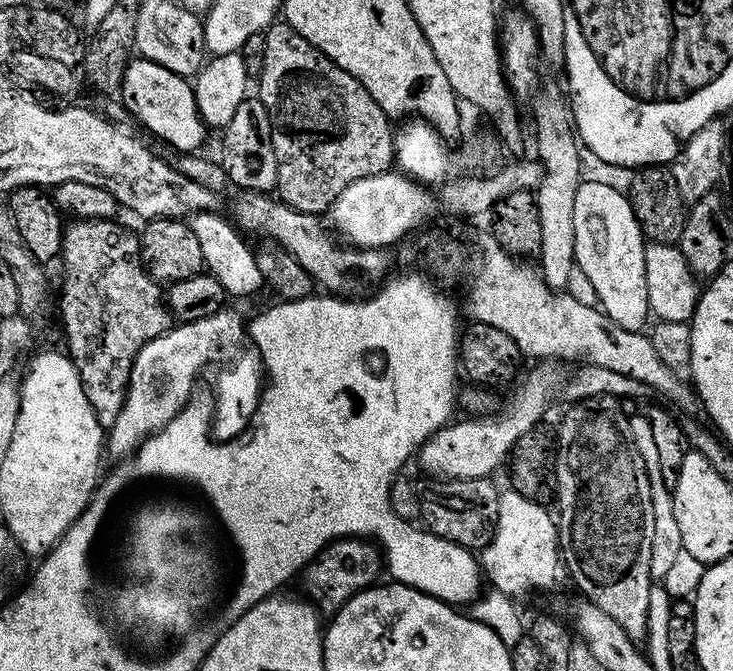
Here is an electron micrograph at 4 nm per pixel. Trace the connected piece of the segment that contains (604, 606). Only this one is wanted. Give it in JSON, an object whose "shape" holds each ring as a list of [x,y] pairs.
{"shape":[[[599,396],[582,400],[571,405],[572,408],[560,420],[560,432],[558,431],[558,443],[556,445],[556,496],[558,504],[560,500],[560,516],[558,514],[559,547],[562,549],[562,564],[572,575],[574,583],[580,587],[579,595],[586,600],[593,600],[598,606],[598,610],[606,610],[630,639],[637,642],[643,641],[642,638],[648,632],[648,611],[652,608],[652,587],[654,581],[650,570],[650,554],[652,553],[652,543],[654,542],[654,506],[652,505],[652,495],[650,494],[650,478],[638,450],[632,447],[629,433],[622,425],[625,417],[619,409],[620,400],[614,396]]]}

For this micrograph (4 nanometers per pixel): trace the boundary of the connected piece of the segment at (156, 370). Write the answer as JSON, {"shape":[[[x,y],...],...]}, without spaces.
{"shape":[[[225,306],[220,309],[218,314],[214,314],[210,318],[202,318],[198,322],[177,323],[167,332],[163,332],[161,336],[153,336],[151,340],[147,340],[134,358],[134,366],[130,370],[130,378],[128,379],[128,393],[124,399],[122,410],[118,414],[118,418],[114,418],[114,422],[107,429],[107,455],[120,456],[116,458],[131,457],[132,453],[140,447],[142,441],[148,439],[159,428],[164,428],[166,422],[170,422],[184,408],[185,402],[188,401],[197,387],[196,375],[207,364],[220,364],[223,360],[228,361],[225,362],[224,369],[216,376],[214,419],[210,432],[220,442],[235,440],[252,421],[252,416],[260,404],[262,385],[266,380],[265,373],[262,371],[260,353],[251,347],[248,347],[249,349],[243,348],[244,340],[246,344],[245,317],[240,317],[231,306]]]}

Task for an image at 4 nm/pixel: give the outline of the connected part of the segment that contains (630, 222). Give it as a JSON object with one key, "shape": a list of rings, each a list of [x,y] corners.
{"shape":[[[585,179],[574,194],[574,254],[579,275],[586,277],[594,288],[599,307],[608,319],[631,332],[639,332],[649,323],[648,295],[646,294],[646,258],[644,233],[634,218],[627,195],[600,180]]]}

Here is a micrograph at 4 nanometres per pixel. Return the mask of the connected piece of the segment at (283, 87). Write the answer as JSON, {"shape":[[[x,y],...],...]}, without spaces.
{"shape":[[[283,22],[273,23],[265,31],[265,38],[264,65],[258,77],[258,83],[260,83],[258,98],[266,106],[266,110],[270,114],[270,122],[272,123],[274,158],[278,162],[278,182],[274,189],[275,195],[281,204],[290,206],[299,212],[327,213],[331,209],[333,202],[342,194],[342,190],[346,190],[346,186],[350,186],[352,182],[358,182],[360,178],[370,178],[376,174],[382,174],[393,167],[396,158],[396,141],[394,139],[394,127],[392,128],[393,121],[384,113],[382,106],[378,106],[378,102],[374,102],[374,98],[370,98],[370,94],[366,90],[366,86],[362,86],[362,82],[358,82],[346,70],[342,70],[334,61],[326,58],[326,54],[322,54],[317,48],[310,46],[310,42],[306,42],[306,38],[302,38],[302,34],[295,32],[290,25]]]}

